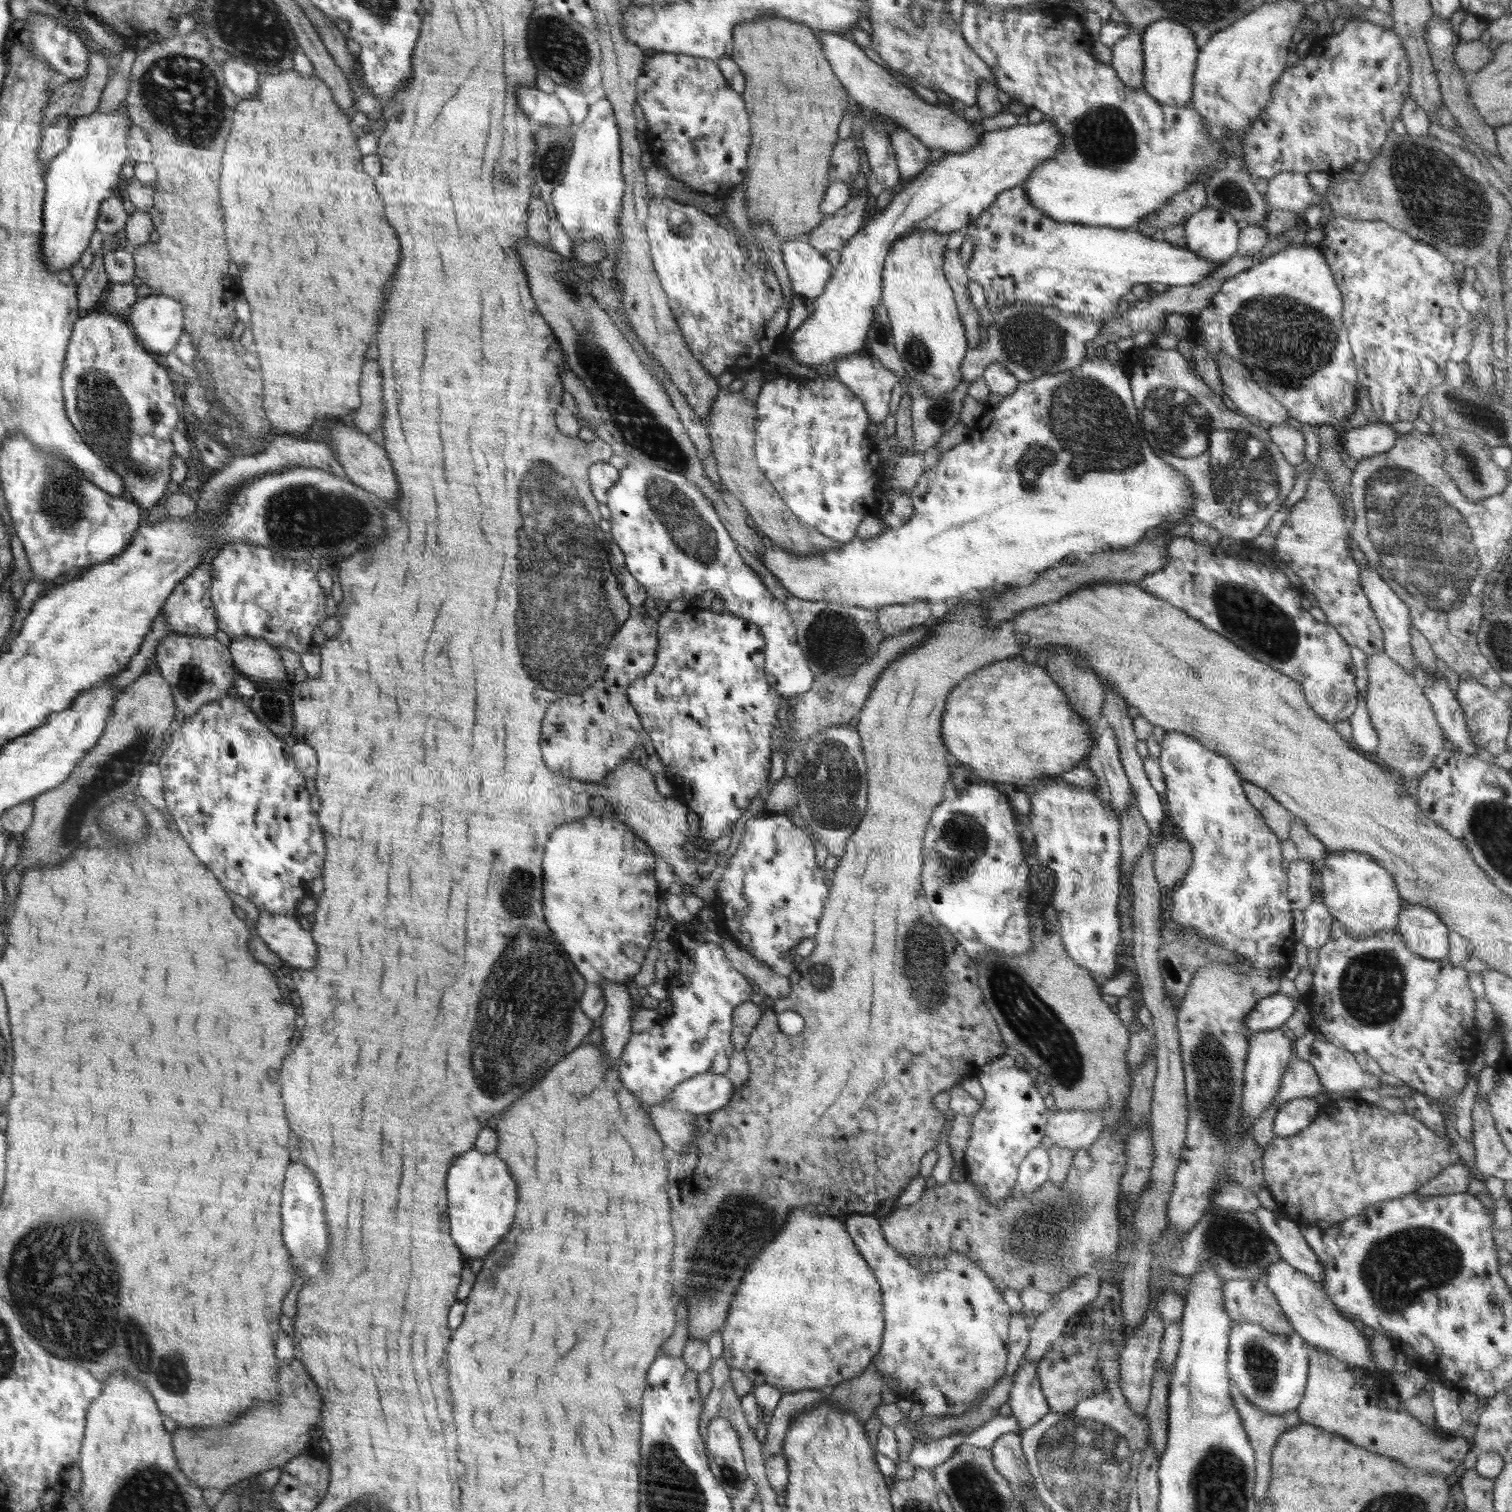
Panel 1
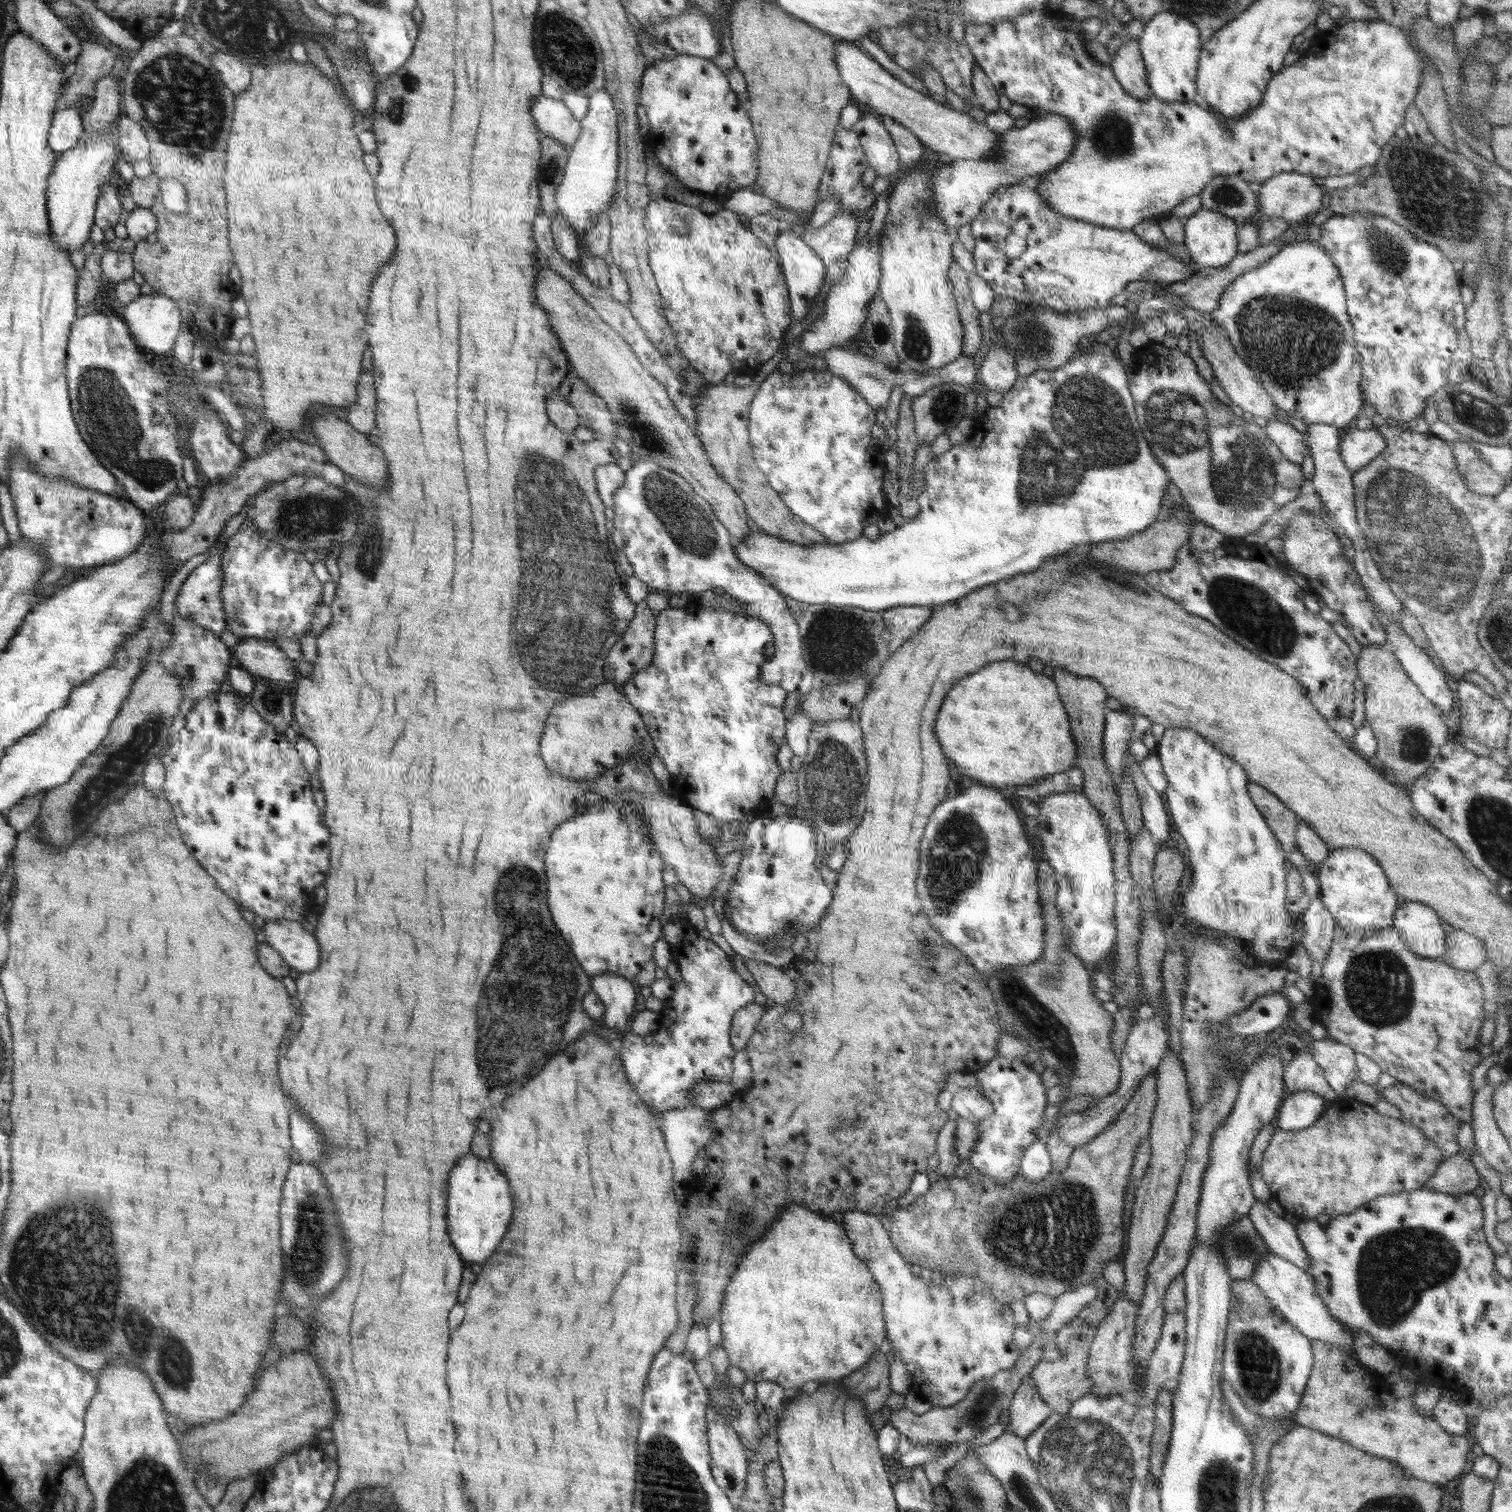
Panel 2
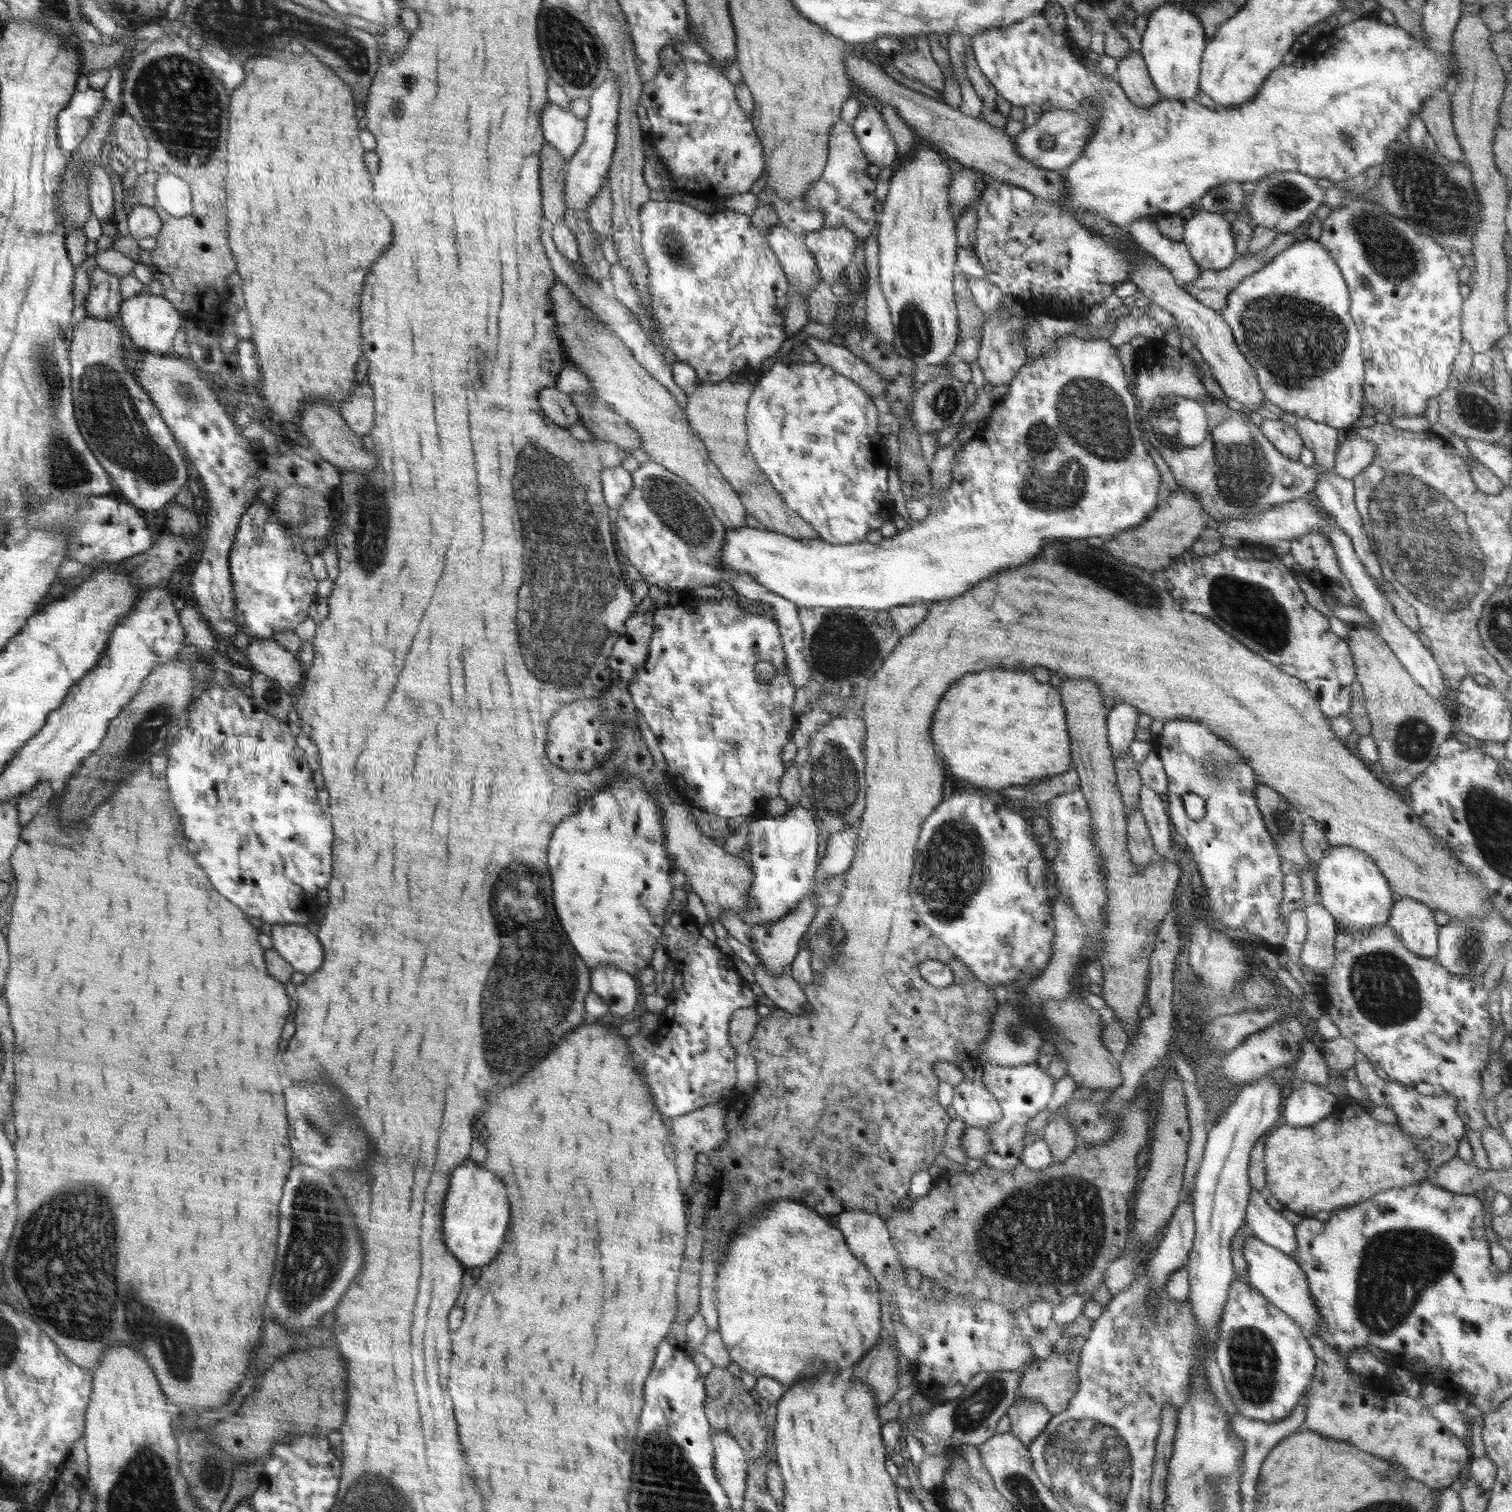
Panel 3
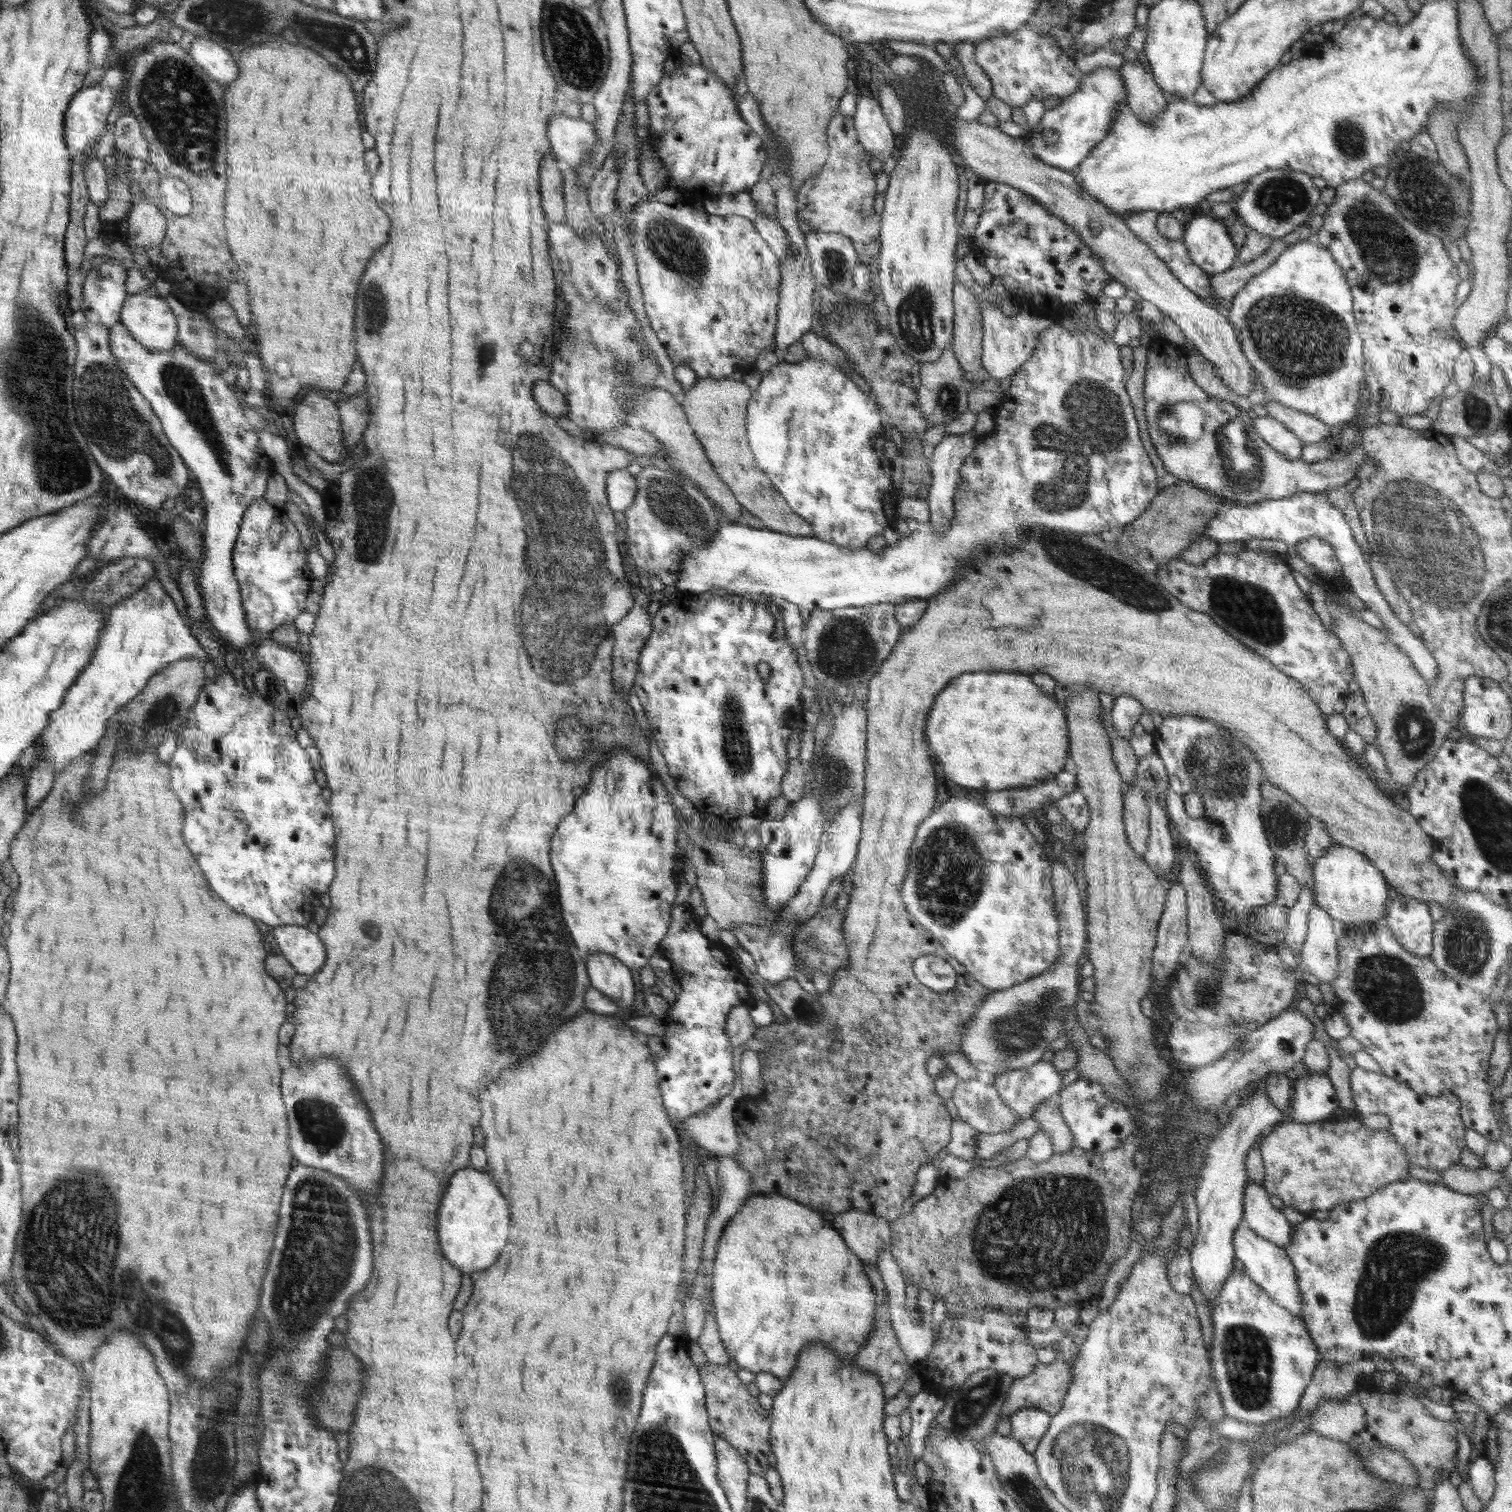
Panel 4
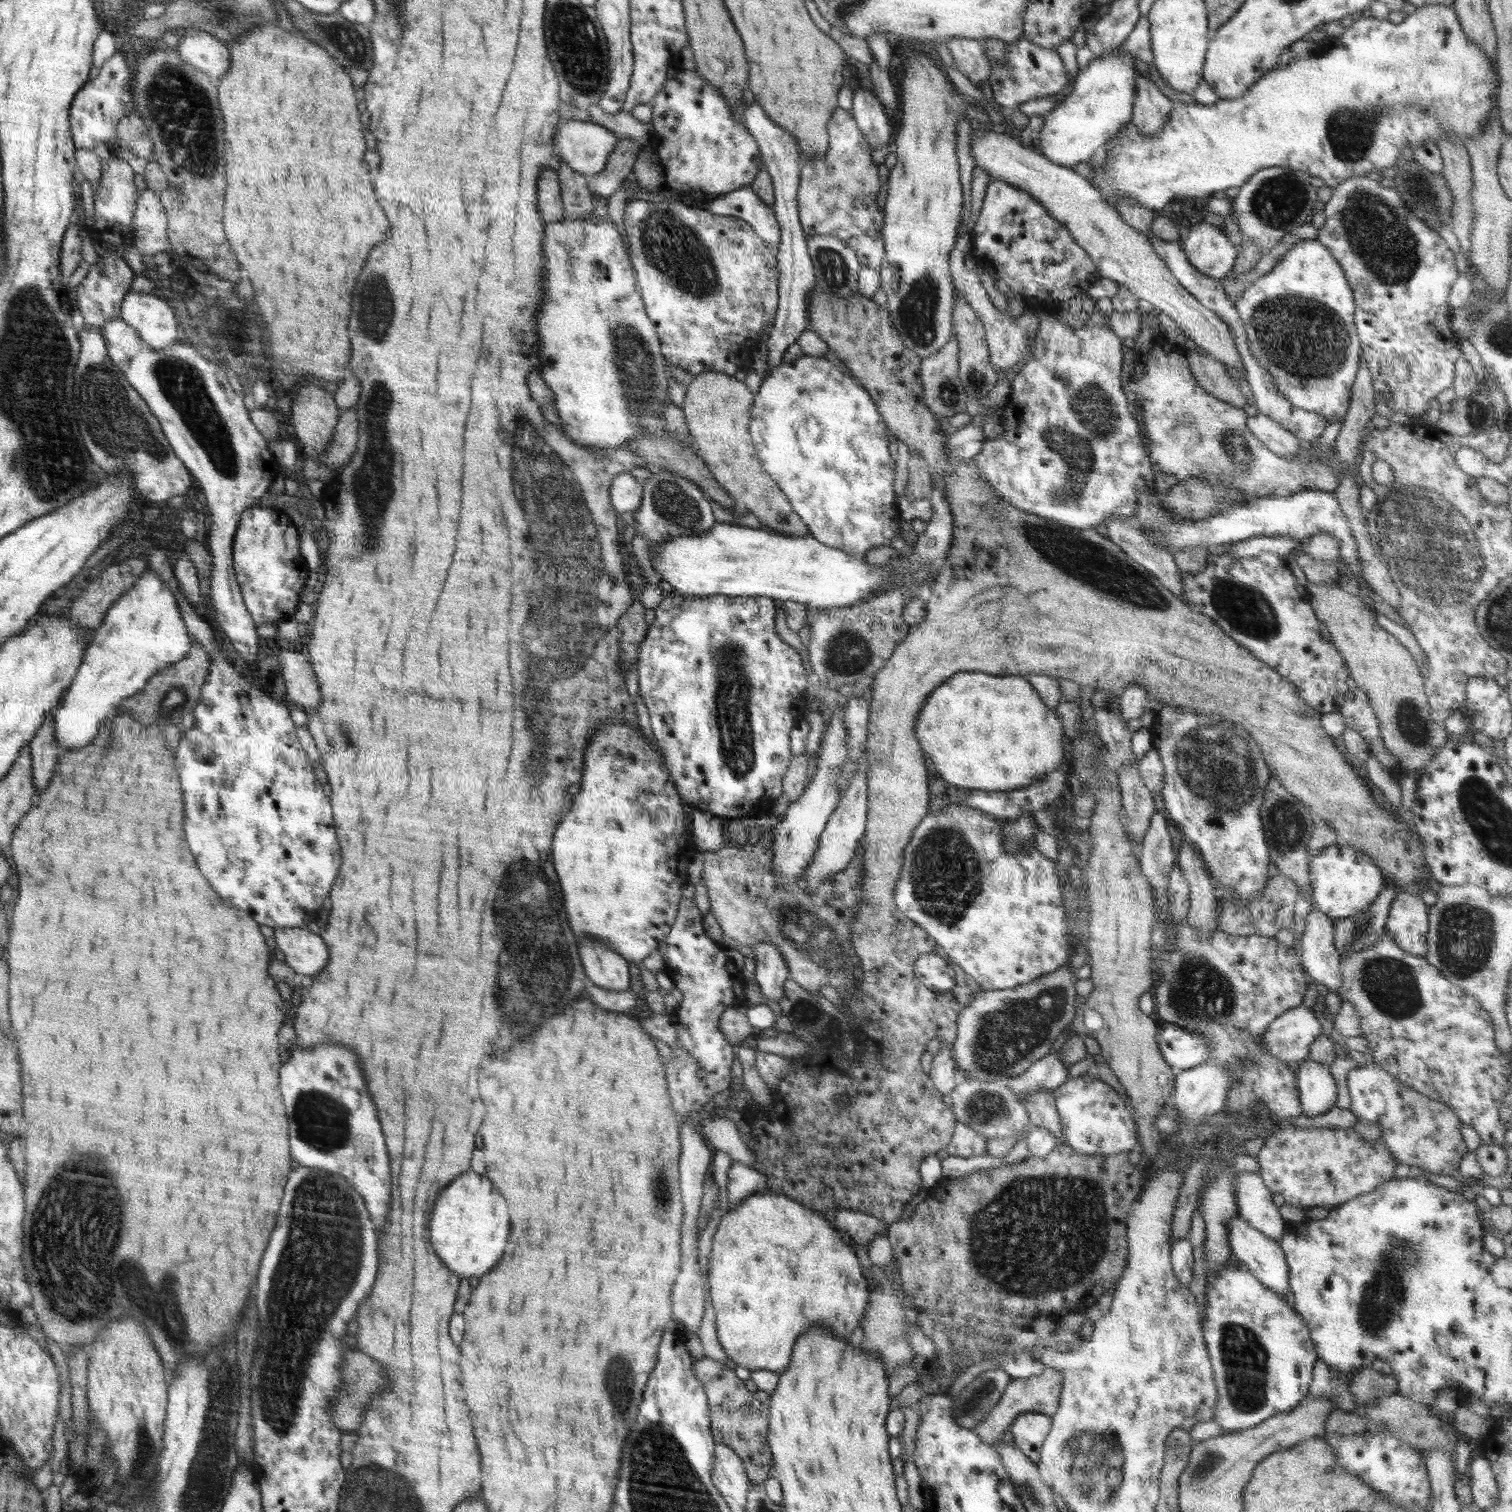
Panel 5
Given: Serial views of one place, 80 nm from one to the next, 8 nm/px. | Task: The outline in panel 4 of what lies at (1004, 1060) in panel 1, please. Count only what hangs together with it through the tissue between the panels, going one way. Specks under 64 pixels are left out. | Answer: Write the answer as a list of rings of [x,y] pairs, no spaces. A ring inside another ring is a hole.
[[[1040,1060],[1030,1067],[1002,1073],[988,1081],[997,1088],[998,1096],[1020,1122],[1030,1118],[1040,1102],[1057,1095],[1063,1087],[1062,1076],[1052,1061]]]

